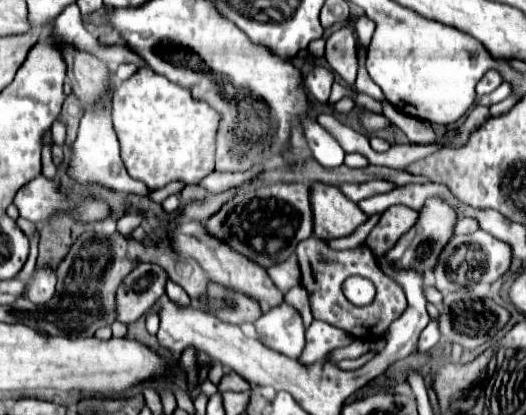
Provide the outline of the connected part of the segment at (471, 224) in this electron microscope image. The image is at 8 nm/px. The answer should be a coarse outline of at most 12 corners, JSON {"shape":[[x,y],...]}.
{"shape":[[461,218],[455,234],[471,234],[479,228],[473,218]]}

